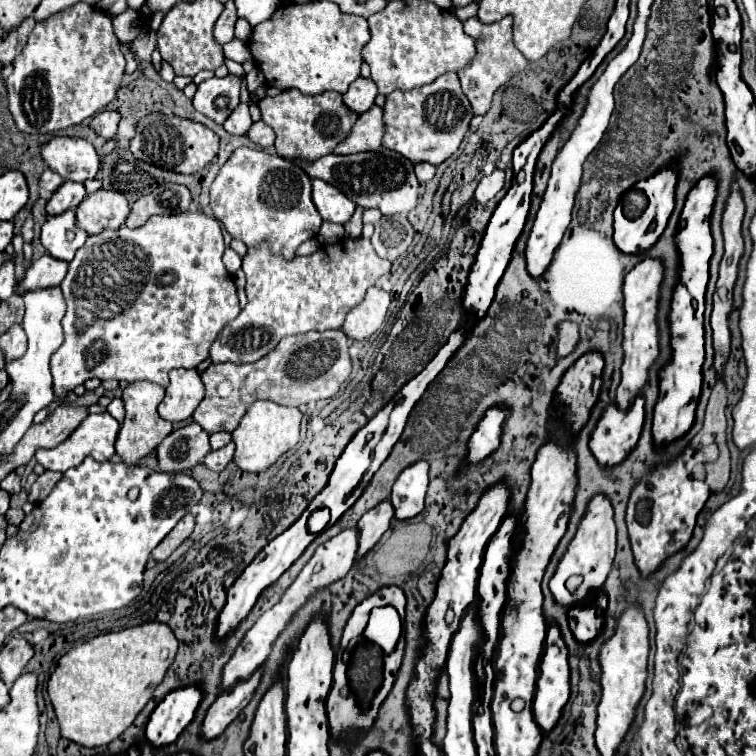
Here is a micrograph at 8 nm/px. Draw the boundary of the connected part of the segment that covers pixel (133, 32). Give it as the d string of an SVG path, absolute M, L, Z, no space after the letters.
M128 8L128 12L122 12L122 14L114 16L112 22L114 22L114 32L116 32L120 42L132 42L140 32L140 26L134 26L136 14L132 14L130 8Z

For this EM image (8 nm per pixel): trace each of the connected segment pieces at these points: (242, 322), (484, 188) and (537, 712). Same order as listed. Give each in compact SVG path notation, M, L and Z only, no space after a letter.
M364 236L344 238L340 246L320 246L314 254L296 256L294 260L276 256L268 248L268 242L262 240L258 246L248 248L242 258L242 270L246 274L248 304L222 328L218 340L214 340L210 350L214 364L256 362L288 334L340 328L348 310L364 298L368 286L390 270L390 262L380 258Z
M494 170L490 176L482 178L474 190L474 200L480 204L486 204L488 200L492 200L504 186L504 172L502 170Z
M556 624L548 626L546 640L544 640L544 656L540 656L540 682L536 682L536 694L534 694L534 718L538 726L548 732L554 728L554 724L560 718L560 712L570 696L570 668L568 668L568 650L562 640L560 628Z

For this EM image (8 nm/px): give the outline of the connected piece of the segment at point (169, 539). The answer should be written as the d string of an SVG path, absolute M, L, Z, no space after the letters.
M188 514L184 516L184 520L180 520L180 524L176 524L176 528L172 528L172 532L154 548L152 558L158 562L164 562L194 530L194 516Z

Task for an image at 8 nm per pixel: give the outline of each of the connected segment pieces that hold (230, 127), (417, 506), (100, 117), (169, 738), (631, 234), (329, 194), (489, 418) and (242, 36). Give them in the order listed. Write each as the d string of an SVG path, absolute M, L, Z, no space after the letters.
M240 104L224 122L224 130L230 134L246 134L248 128L252 126L248 104Z
M420 460L408 466L394 482L390 494L394 520L408 520L420 514L424 508L426 488L428 488L428 462Z
M104 110L104 112L98 112L98 114L92 118L90 128L92 128L98 136L102 136L104 140L110 140L110 138L114 138L114 134L116 134L116 130L118 130L118 122L120 122L120 114L118 114L118 112L108 112L108 110Z
M196 684L172 690L154 708L150 722L146 724L146 740L152 746L164 746L178 738L178 734L192 722L196 708L202 700Z
M670 164L668 168L650 176L646 182L638 182L634 186L634 190L638 190L646 196L646 208L642 210L640 216L628 214L628 210L624 210L622 204L614 210L614 244L618 246L620 252L624 252L624 254L646 254L656 244L656 240L664 232L666 222L668 222L668 218L674 210L676 176L678 176L676 174L676 164Z
M312 180L312 200L322 220L346 224L354 214L354 202L342 194L332 184L324 184L324 180Z
M492 406L484 414L484 418L480 420L476 432L468 442L468 456L466 456L468 464L480 462L482 458L486 458L498 448L500 436L502 436L502 424L506 416L508 416L508 408L504 406Z
M243 18L237 20L234 38L238 38L238 40L244 40L244 42L248 42L248 40L250 40L250 34L252 34L252 26L248 24L248 20L245 20Z

